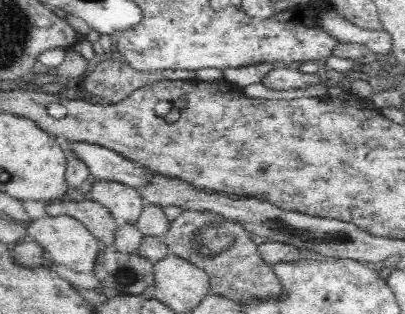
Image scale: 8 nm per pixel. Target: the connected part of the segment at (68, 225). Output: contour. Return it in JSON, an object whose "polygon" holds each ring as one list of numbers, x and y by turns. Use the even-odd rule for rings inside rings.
{"polygon":[[48,215,42,219,31,219,27,232,44,248,48,260,66,265,78,273,93,271,95,256,102,248,89,229,72,215]]}

